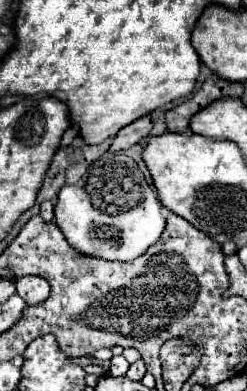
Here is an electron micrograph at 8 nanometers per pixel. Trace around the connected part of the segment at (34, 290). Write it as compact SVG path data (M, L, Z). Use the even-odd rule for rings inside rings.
M23 277L17 283L17 295L27 303L27 305L39 305L49 297L49 283L41 277Z

